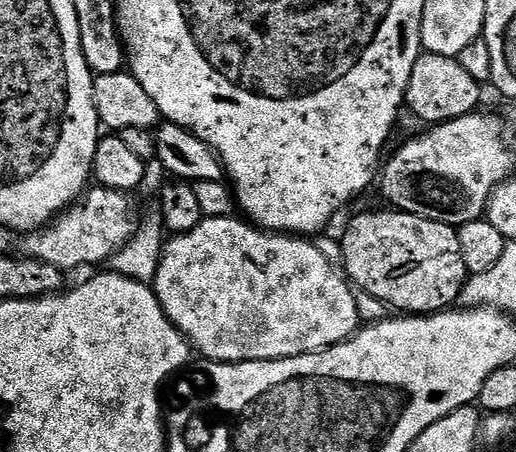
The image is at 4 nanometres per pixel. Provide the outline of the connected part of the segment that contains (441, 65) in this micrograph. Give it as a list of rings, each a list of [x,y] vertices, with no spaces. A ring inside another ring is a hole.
[[[423,52],[413,66],[413,74],[409,78],[405,104],[408,109],[411,107],[411,112],[417,119],[424,120],[424,125],[434,126],[444,124],[447,120],[456,120],[462,116],[472,115],[478,109],[475,107],[479,104],[479,92],[481,92],[481,85],[473,82],[473,77],[465,71],[465,66],[459,64],[456,57]]]

